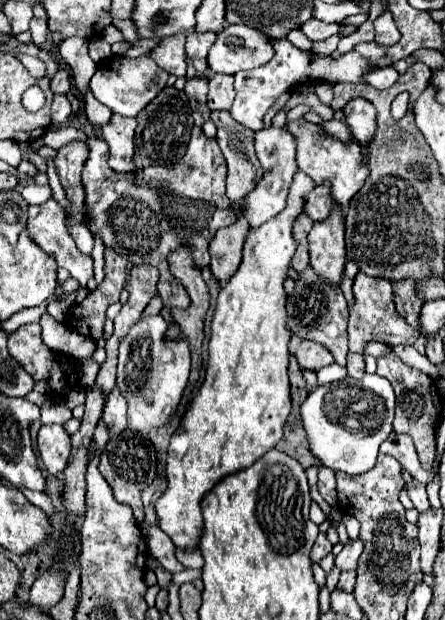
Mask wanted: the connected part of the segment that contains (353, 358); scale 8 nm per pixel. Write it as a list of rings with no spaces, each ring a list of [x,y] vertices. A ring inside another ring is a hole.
[[[347,354],[347,376],[349,378],[363,378],[365,376],[365,358],[363,354]]]

